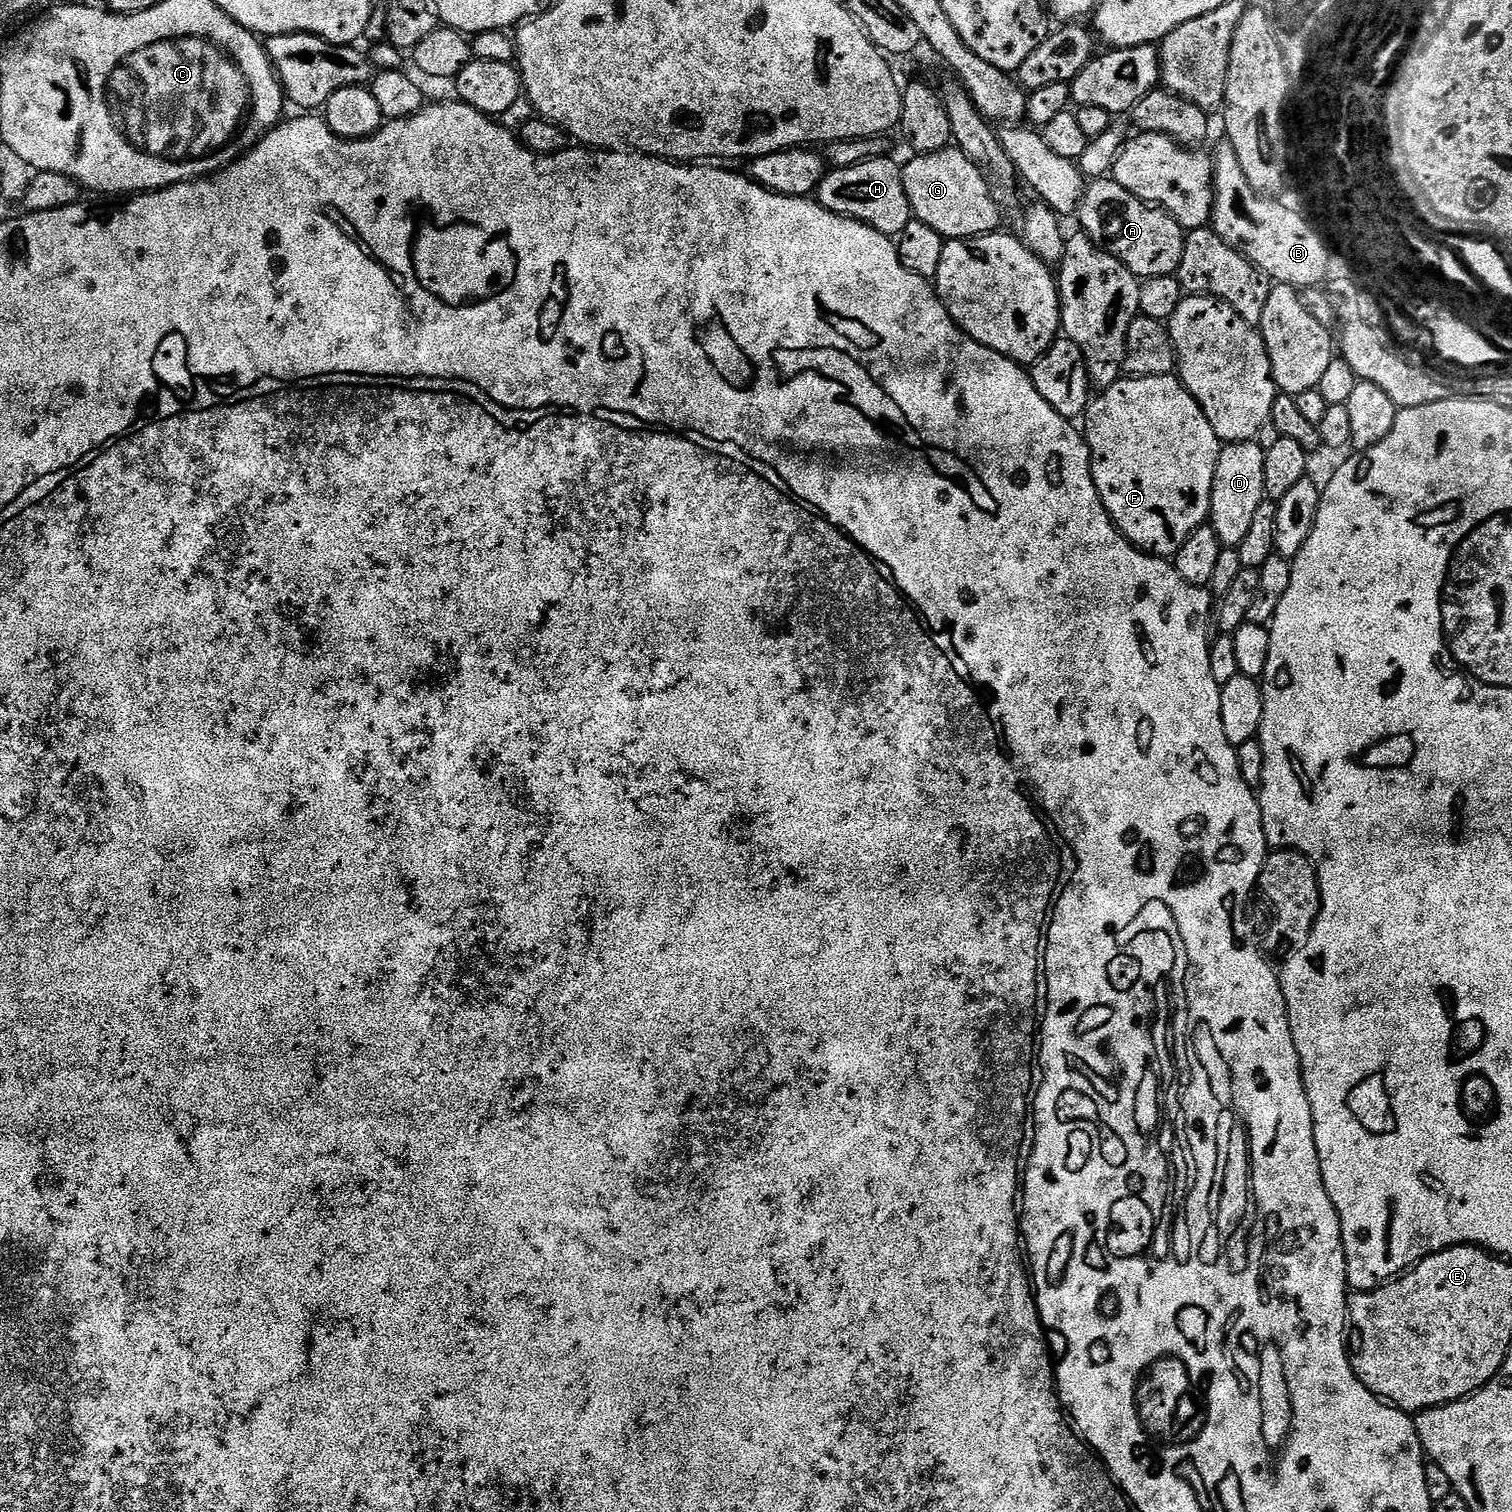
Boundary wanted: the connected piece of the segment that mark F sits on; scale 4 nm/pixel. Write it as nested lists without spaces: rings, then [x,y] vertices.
[[[1175,375],[1132,376],[1115,380],[1109,388],[1103,389],[1089,403],[1088,410],[1082,417],[1082,435],[1088,441],[1088,449],[1092,455],[1094,486],[1102,498],[1104,509],[1112,515],[1112,521],[1116,523],[1116,527],[1120,529],[1123,536],[1141,552],[1161,558],[1175,558],[1178,550],[1186,546],[1186,538],[1190,538],[1194,530],[1205,527],[1209,523],[1212,511],[1212,491],[1214,490],[1214,470],[1218,466],[1222,441],[1214,434],[1214,426],[1210,426],[1206,414],[1202,414],[1196,399],[1188,393]]]

